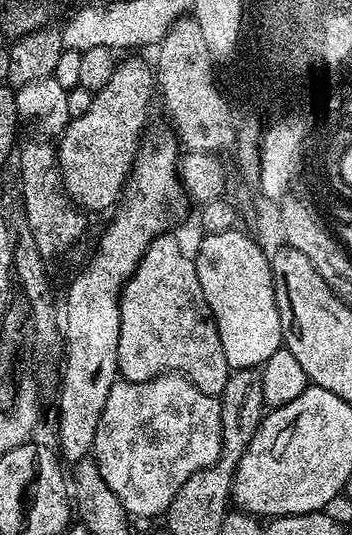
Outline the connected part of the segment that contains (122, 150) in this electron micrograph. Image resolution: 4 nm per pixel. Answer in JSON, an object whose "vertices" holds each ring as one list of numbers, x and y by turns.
{"vertices":[[126,57,117,63,108,84,93,93,94,99,88,107,88,112,84,112,84,116,71,118,56,142,58,167,62,173,66,195,74,201,75,206,87,211,109,211,121,199,130,169,138,157,138,141,141,140,142,129,146,126,146,109,150,106,150,97,155,97,156,94,156,74,151,63,149,66,142,58,124,58]]}

